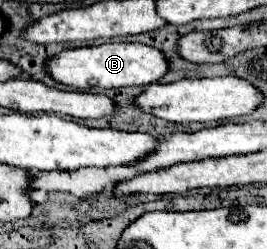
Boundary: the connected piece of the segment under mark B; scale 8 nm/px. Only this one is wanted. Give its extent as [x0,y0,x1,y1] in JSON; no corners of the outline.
[45,43,169,89]

